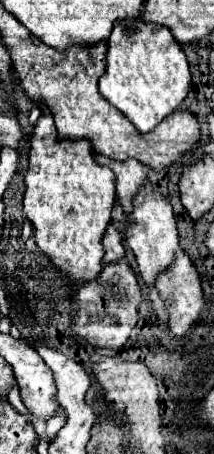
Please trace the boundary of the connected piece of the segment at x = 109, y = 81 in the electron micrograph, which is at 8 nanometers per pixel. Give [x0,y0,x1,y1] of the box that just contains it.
[99,20,191,132]

